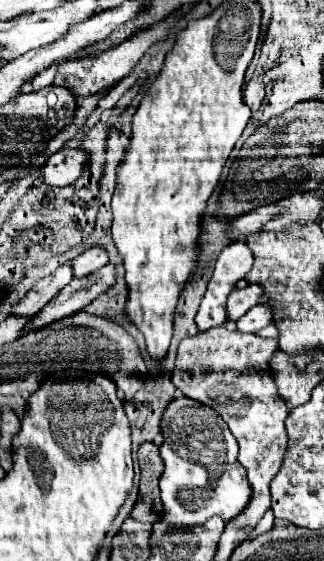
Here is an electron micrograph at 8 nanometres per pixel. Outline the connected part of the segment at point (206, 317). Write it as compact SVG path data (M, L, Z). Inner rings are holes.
M237 241L225 247L217 259L215 273L209 281L207 293L197 311L195 323L199 331L221 327L227 319L227 297L237 289L237 281L251 270L254 256L245 241Z

